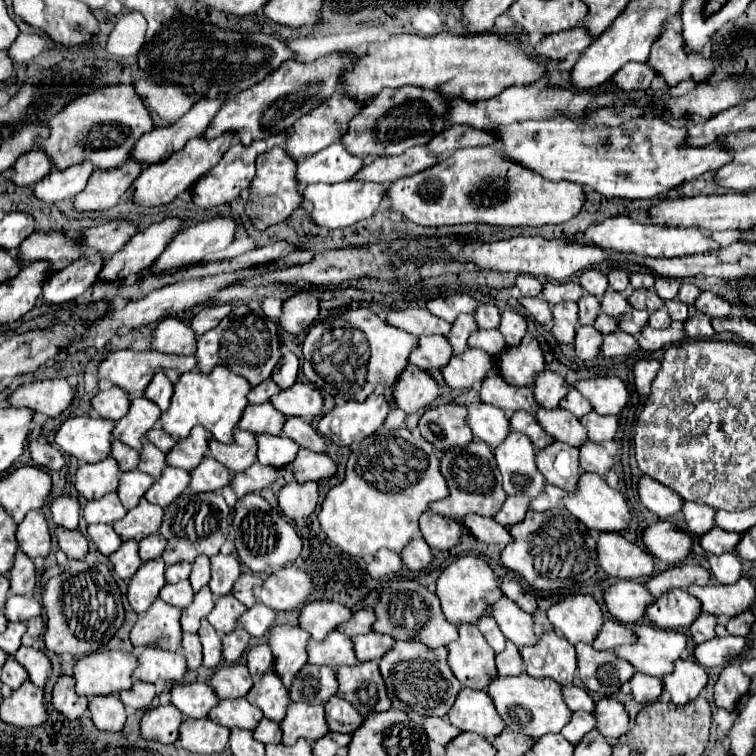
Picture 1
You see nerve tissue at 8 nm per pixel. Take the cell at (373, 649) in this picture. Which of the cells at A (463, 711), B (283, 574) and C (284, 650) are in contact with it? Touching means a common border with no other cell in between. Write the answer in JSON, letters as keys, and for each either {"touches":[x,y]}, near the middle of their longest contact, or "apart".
{"A":"apart","B":"apart","C":"apart"}

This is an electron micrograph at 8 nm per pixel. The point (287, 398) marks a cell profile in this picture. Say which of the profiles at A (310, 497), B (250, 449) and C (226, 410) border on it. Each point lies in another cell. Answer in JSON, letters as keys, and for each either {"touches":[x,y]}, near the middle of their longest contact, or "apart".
{"A":"apart","B":"apart","C":"apart"}

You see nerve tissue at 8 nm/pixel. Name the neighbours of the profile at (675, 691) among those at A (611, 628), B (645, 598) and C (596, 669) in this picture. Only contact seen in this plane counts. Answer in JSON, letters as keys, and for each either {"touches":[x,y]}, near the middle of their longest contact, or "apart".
{"A":"apart","B":"apart","C":"apart"}

